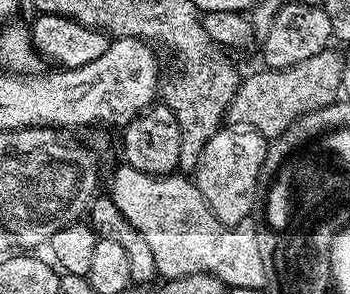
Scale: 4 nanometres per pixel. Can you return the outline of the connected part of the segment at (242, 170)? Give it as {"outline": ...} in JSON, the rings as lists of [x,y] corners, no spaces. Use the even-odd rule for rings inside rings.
{"outline":[[[229,122],[222,125],[221,129],[207,140],[207,148],[199,156],[199,164],[195,171],[195,181],[199,192],[203,192],[203,200],[211,208],[211,212],[225,226],[239,226],[246,221],[245,218],[253,210],[253,205],[258,205],[257,181],[265,170],[265,157],[269,151],[269,142],[251,124],[246,122]]]}

